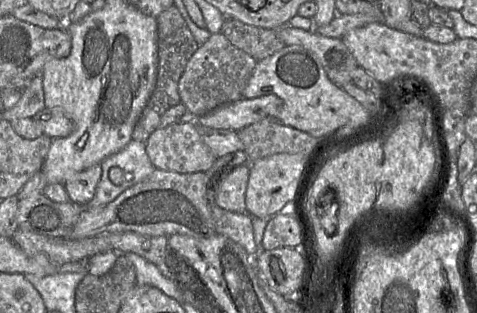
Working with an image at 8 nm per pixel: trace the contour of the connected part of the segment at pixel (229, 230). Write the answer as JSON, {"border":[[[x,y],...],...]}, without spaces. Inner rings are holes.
{"border":[[[209,203],[209,208],[216,233],[224,235],[239,244],[249,255],[255,254],[253,218],[248,213],[239,214],[224,210],[216,203]]]}

